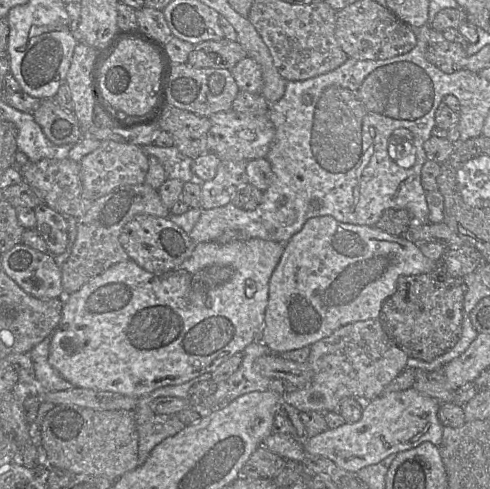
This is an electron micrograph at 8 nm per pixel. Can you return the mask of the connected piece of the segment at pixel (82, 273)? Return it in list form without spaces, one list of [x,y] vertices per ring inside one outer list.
[[[147,183],[120,186],[96,199],[87,212],[77,219],[77,236],[70,256],[61,266],[62,286],[65,295],[79,290],[85,283],[109,267],[129,259],[119,242],[122,228],[137,215],[168,218],[170,215],[157,190]]]

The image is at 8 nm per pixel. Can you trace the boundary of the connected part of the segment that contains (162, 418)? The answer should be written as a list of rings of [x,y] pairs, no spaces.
[[[210,373],[201,374],[179,385],[168,385],[155,389],[138,399],[134,410],[136,427],[139,435],[138,466],[143,465],[151,451],[163,440],[183,430],[187,425],[181,422],[177,414],[155,414],[150,403],[158,397],[176,397],[185,399],[189,388],[203,380],[209,380]]]

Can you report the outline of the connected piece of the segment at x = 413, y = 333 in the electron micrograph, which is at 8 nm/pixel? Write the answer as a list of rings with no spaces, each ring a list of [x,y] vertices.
[[[442,271],[400,276],[396,292],[382,305],[379,321],[408,357],[430,362],[451,349],[460,339],[466,291],[462,278],[450,277]]]

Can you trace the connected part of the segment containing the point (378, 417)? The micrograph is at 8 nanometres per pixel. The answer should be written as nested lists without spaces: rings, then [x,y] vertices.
[[[413,387],[384,393],[364,403],[362,417],[357,422],[345,422],[335,429],[328,428],[304,440],[303,445],[307,452],[328,458],[340,468],[357,473],[361,468],[377,464],[391,454],[415,448],[426,441],[439,447],[444,428],[438,418],[440,404]]]

